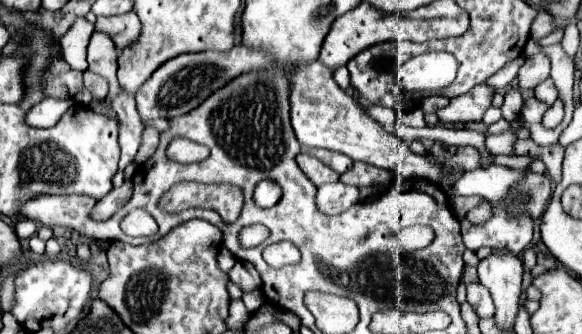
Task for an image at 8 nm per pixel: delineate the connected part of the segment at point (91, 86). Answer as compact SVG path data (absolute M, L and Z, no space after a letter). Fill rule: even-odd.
M92 72L86 74L86 88L88 88L94 96L106 96L106 94L108 94L108 82L106 82L102 76L92 74Z

